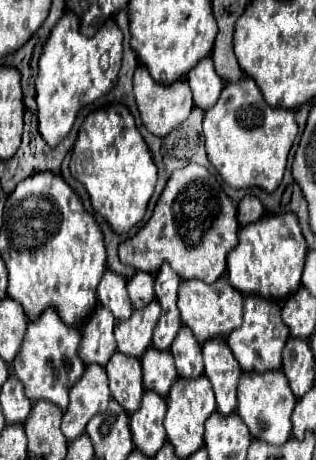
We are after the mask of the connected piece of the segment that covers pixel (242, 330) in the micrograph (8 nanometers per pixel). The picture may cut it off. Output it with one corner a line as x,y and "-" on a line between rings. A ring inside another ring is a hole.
246,296
244,300
244,320
242,324
232,330
232,334
226,338
228,346
232,348
238,364
244,372
266,372
266,370
278,370
282,364
282,348
290,336
288,326
284,326
280,318
280,306
262,298
262,296

